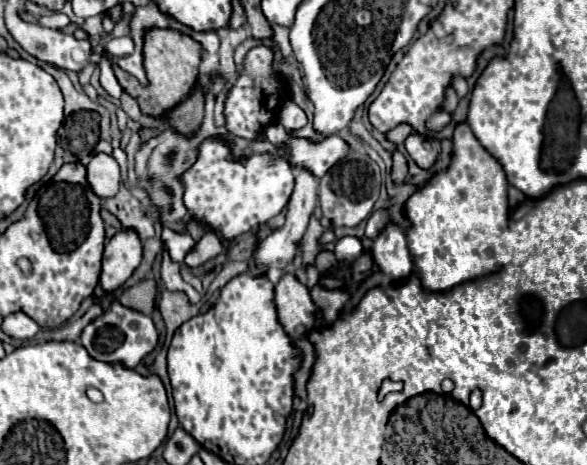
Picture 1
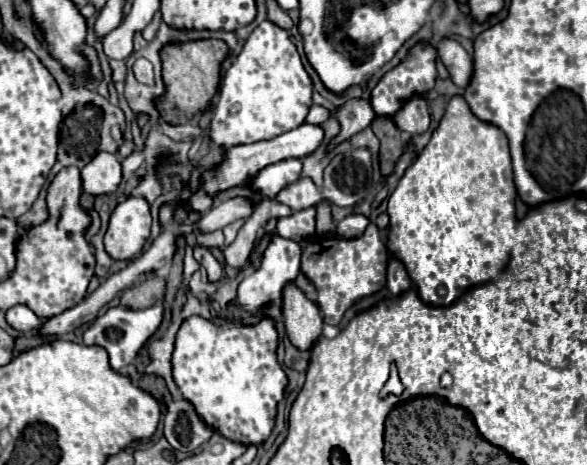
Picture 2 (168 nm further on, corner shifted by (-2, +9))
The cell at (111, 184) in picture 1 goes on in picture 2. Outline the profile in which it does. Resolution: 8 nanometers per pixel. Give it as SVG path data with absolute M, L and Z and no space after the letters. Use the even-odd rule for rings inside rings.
M97 153L81 169L81 185L89 195L111 195L121 183L121 163L113 153Z

